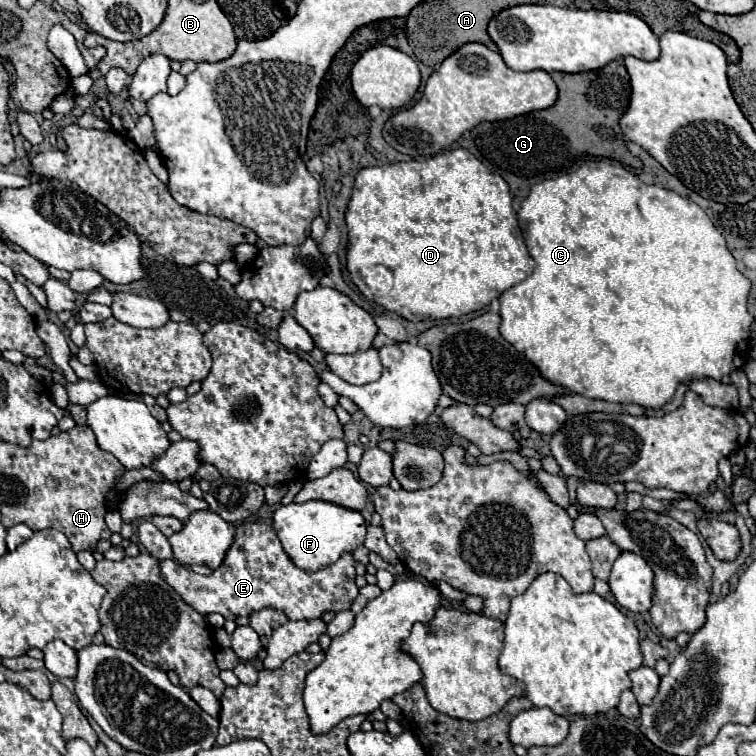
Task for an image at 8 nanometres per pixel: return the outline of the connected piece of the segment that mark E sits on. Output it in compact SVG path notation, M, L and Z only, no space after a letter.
M241 522L235 530L235 540L225 554L223 564L211 574L201 576L187 570L175 560L161 560L163 580L181 598L201 614L219 612L223 618L235 620L237 616L251 616L261 608L283 610L289 620L315 620L325 612L347 610L359 594L355 586L355 558L345 552L335 564L319 572L303 572L291 564L275 530L261 522Z

